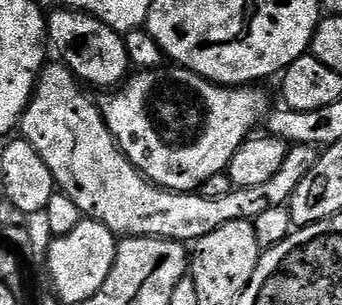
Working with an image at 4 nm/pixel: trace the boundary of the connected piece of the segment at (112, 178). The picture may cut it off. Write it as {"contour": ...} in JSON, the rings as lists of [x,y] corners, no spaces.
{"contour":[[[61,62],[47,63],[38,77],[30,105],[20,121],[21,139],[27,140],[44,158],[44,166],[52,170],[55,185],[66,193],[82,211],[83,217],[108,226],[115,237],[147,236],[161,240],[196,242],[212,230],[220,230],[224,222],[253,222],[267,210],[285,208],[292,190],[316,166],[319,149],[295,144],[284,158],[284,166],[260,186],[235,188],[220,198],[204,198],[198,192],[169,192],[142,175],[141,170],[118,149],[114,135],[108,130],[102,109],[81,92],[73,72]]]}

